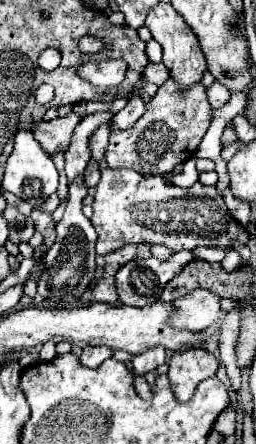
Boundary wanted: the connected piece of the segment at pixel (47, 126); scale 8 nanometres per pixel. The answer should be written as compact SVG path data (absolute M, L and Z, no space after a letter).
M69 114L65 118L55 118L55 120L39 120L33 126L33 136L49 154L53 154L57 148L65 150L79 120L81 120L79 114Z

